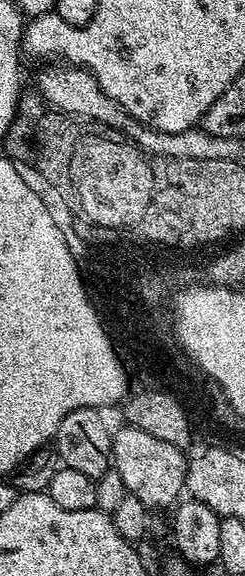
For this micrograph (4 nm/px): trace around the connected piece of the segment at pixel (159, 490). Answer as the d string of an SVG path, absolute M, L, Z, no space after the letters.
M134 425L122 426L113 433L111 468L119 471L126 494L138 497L153 511L176 506L186 492L185 476L189 470L186 454L181 454L184 453L182 446L163 443L163 439L155 439L155 435L147 435L147 431L139 431Z

